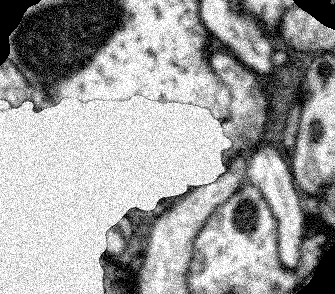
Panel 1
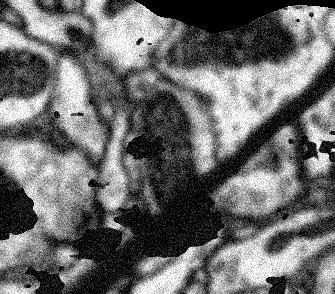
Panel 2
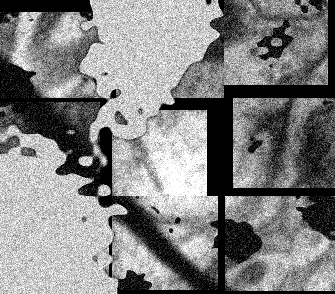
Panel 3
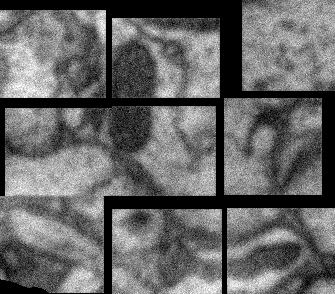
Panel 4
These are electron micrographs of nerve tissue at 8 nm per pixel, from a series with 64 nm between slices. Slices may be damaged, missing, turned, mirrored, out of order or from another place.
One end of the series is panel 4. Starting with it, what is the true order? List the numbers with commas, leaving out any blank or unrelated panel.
4, 2, 1, 3

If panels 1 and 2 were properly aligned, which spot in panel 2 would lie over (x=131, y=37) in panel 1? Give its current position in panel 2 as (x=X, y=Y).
(x=280, y=83)

